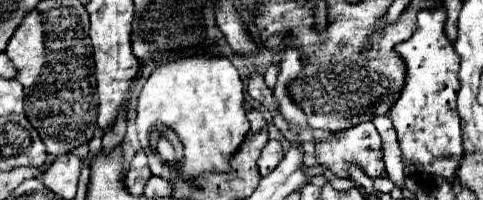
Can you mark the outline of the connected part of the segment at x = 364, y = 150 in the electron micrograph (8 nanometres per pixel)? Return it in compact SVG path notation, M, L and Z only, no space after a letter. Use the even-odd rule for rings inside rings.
M361 122L349 130L337 134L335 140L317 144L317 162L325 164L337 176L349 178L345 172L347 164L357 164L367 176L377 178L383 174L381 158L381 136L373 122Z

